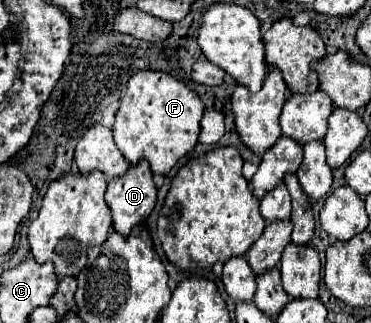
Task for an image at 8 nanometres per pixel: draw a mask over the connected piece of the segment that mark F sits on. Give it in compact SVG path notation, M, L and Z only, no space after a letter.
M139 70L129 78L127 92L121 98L121 108L113 126L115 144L129 164L147 160L153 174L167 176L169 170L195 148L203 112L203 100L183 82L163 72Z

